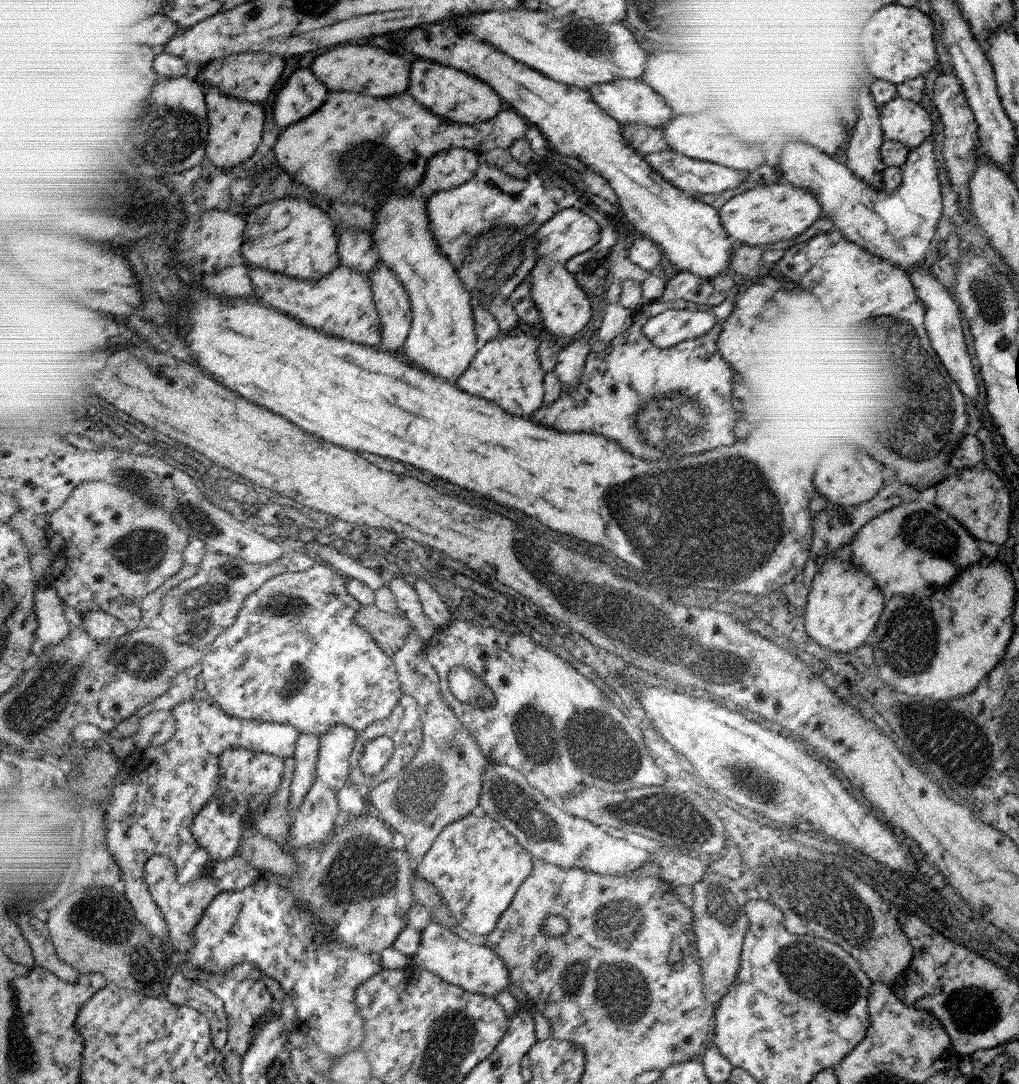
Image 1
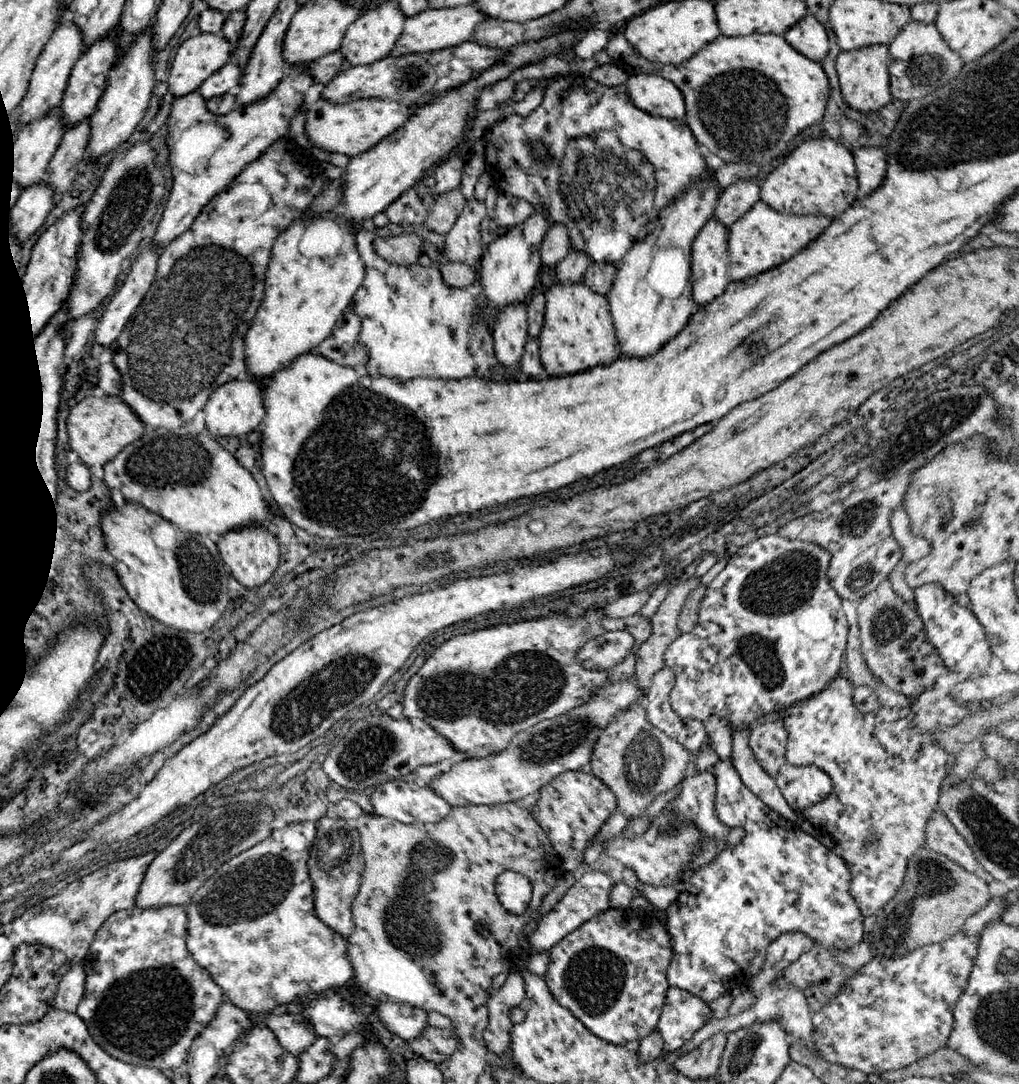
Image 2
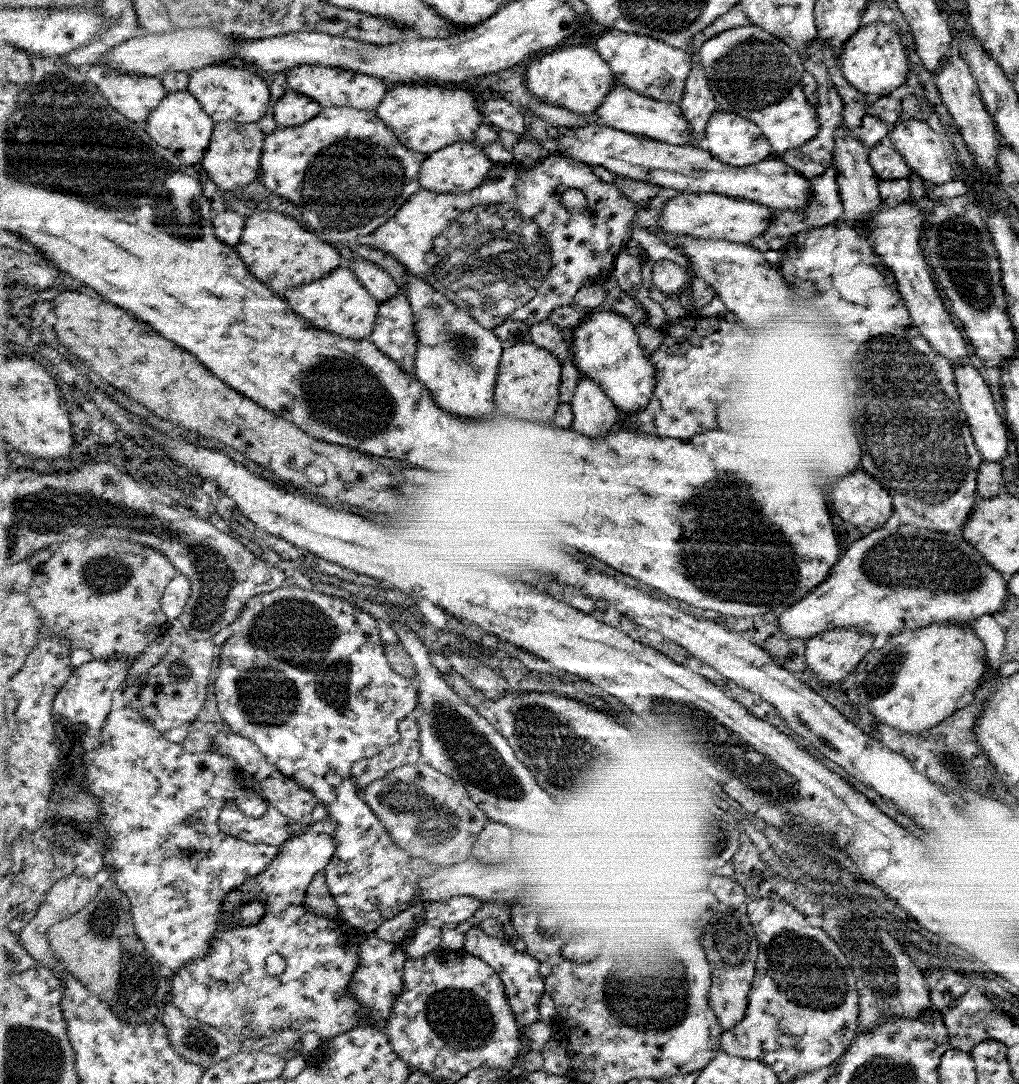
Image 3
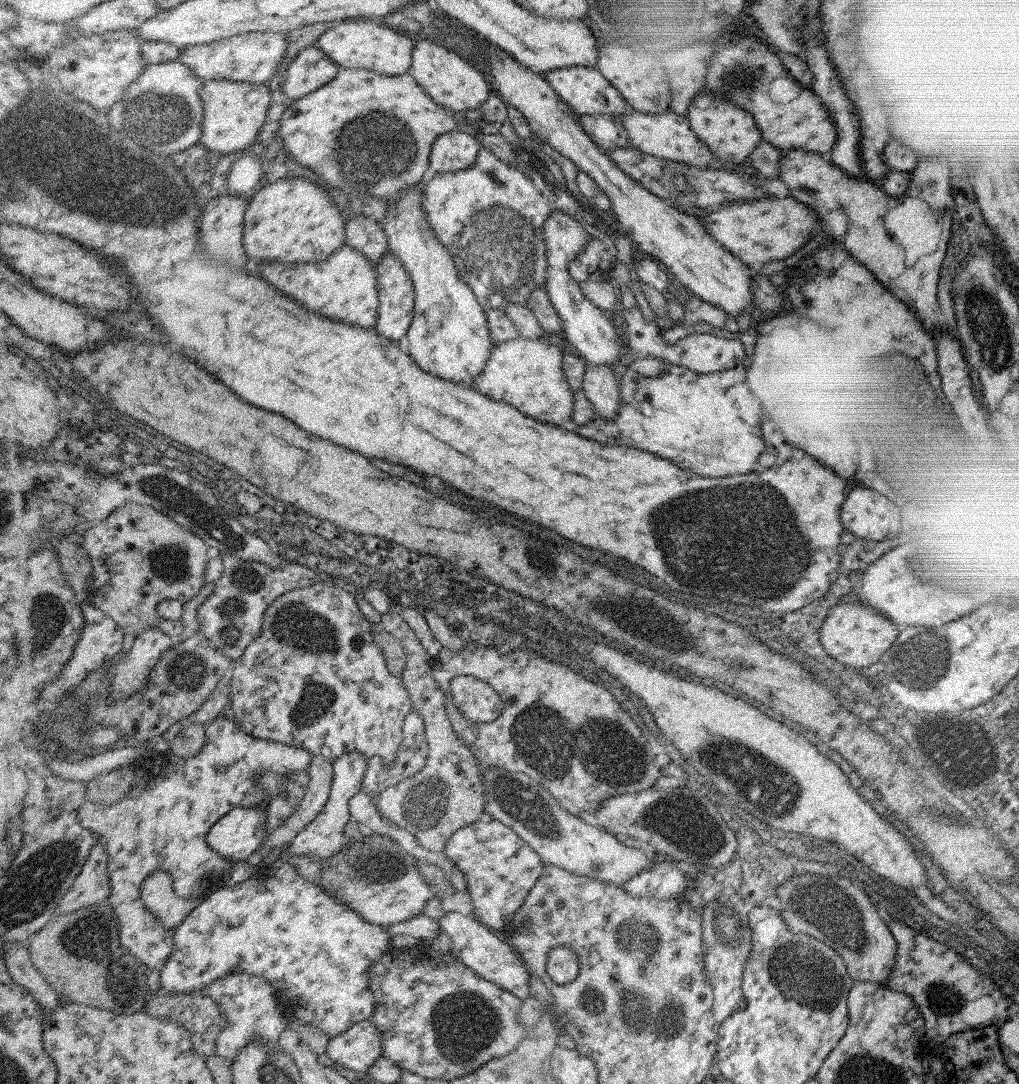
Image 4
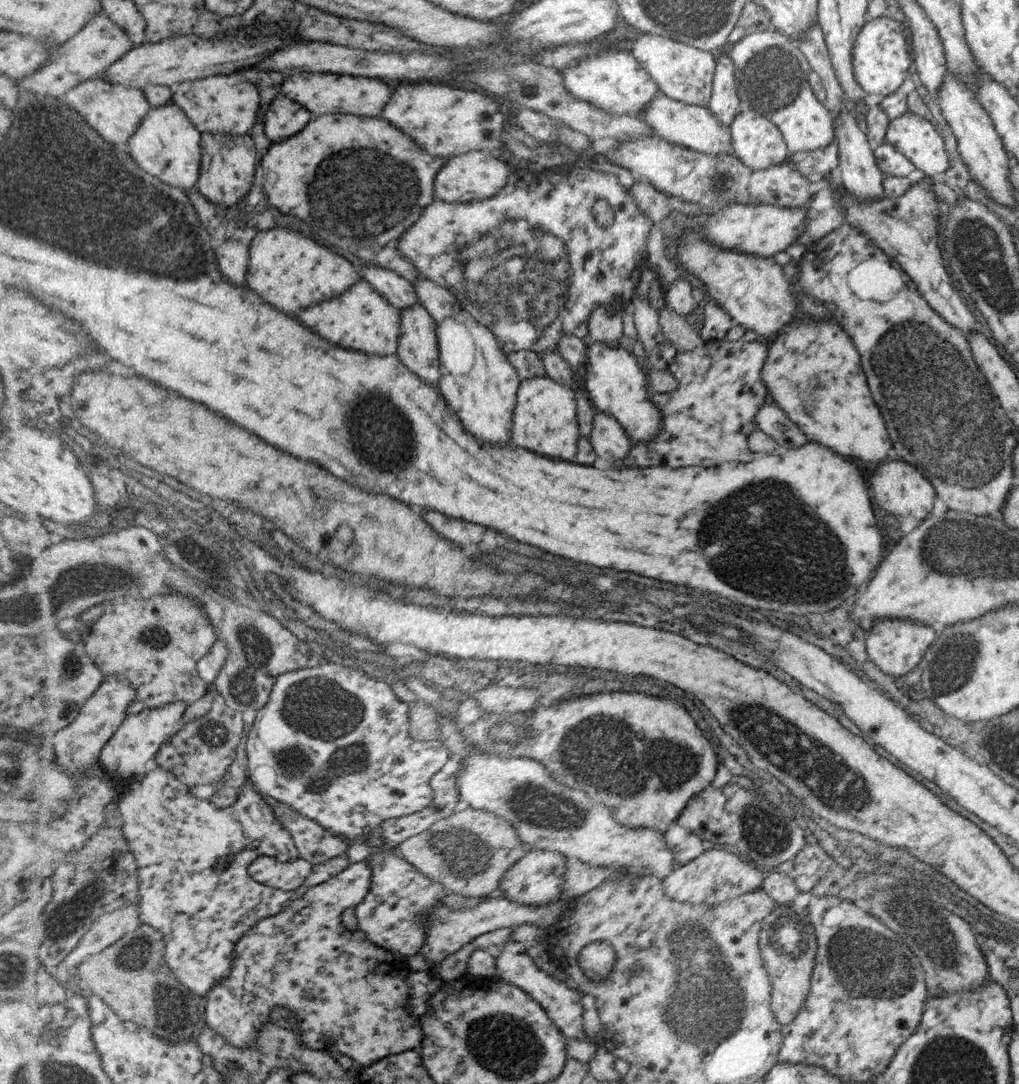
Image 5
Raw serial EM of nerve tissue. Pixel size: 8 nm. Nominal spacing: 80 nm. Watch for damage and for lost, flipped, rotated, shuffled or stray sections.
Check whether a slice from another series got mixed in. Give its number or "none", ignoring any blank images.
none

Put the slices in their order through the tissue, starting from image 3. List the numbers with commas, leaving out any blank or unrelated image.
3, 5, 2, 4, 1

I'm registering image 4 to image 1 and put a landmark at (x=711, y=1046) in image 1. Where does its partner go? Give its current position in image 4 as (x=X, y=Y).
(x=716, y=1064)

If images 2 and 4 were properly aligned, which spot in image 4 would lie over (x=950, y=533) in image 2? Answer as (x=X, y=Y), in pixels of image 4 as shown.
(x=151, y=594)

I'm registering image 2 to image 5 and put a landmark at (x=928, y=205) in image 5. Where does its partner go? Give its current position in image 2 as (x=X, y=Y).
(x=186, y=133)

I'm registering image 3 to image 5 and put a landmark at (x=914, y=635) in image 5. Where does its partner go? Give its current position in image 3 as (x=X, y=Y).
(x=857, y=636)

